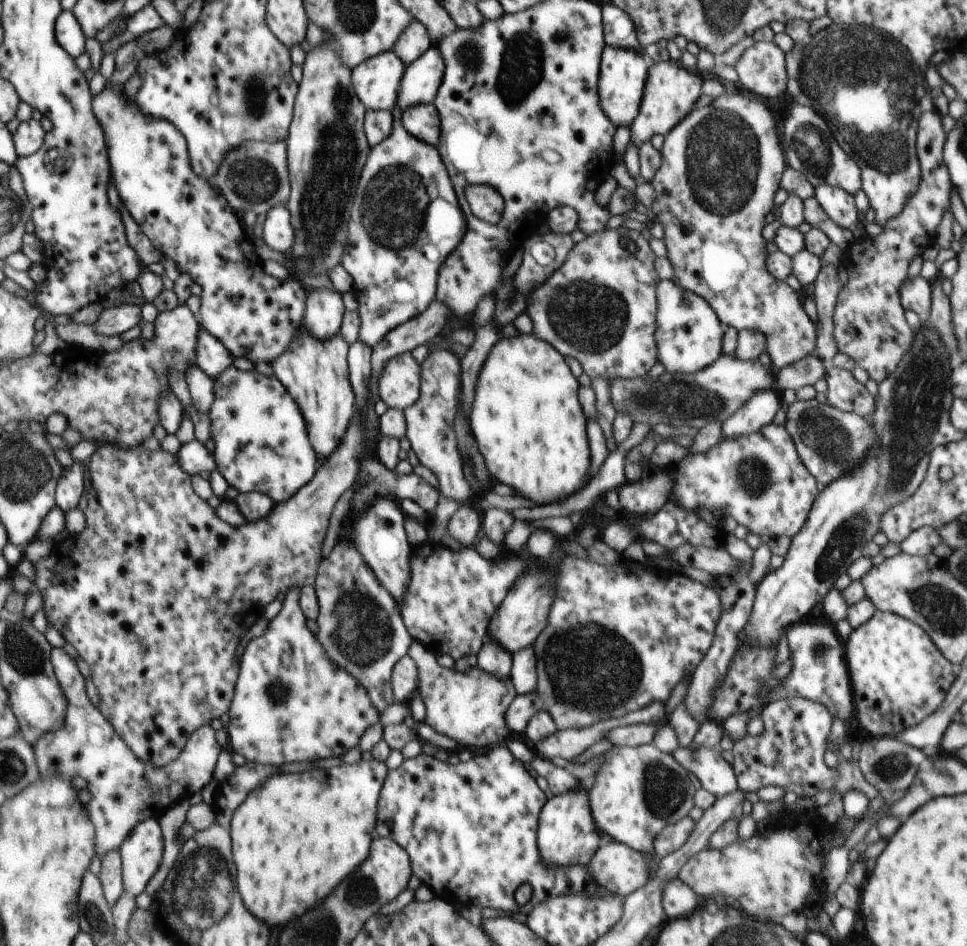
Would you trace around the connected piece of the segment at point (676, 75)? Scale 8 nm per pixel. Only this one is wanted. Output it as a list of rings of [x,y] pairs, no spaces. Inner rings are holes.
[[[672,59],[651,63],[640,112],[630,126],[630,140],[636,148],[640,148],[644,142],[650,142],[652,136],[656,134],[663,136],[668,134],[694,110],[695,103],[703,93],[701,89],[703,80],[700,77],[699,72],[690,72],[680,62],[674,62]]]

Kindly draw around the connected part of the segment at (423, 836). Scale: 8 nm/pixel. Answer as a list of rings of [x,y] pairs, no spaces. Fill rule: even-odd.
[[[500,744],[498,748],[486,750],[484,754],[474,754],[469,761],[460,761],[456,765],[448,761],[439,761],[433,756],[421,753],[413,759],[404,759],[398,768],[388,771],[384,786],[382,786],[382,790],[380,790],[380,798],[378,798],[376,836],[393,838],[408,853],[411,862],[411,872],[420,878],[421,884],[428,886],[434,896],[460,908],[476,905],[481,909],[494,908],[494,910],[511,912],[512,915],[517,912],[527,915],[530,914],[538,904],[542,904],[542,902],[548,900],[548,898],[570,896],[570,894],[574,894],[574,896],[580,894],[580,896],[586,897],[587,895],[584,889],[588,885],[594,885],[597,888],[597,898],[602,898],[602,896],[606,894],[606,890],[590,876],[587,866],[580,866],[580,864],[572,864],[572,866],[546,866],[546,864],[542,862],[540,852],[538,852],[536,832],[538,832],[538,816],[540,816],[540,810],[542,810],[542,806],[546,804],[547,800],[546,794],[539,788],[536,779],[531,776],[523,762],[514,758],[510,750],[508,750],[508,747],[504,746],[504,744]],[[526,882],[532,887],[532,894],[526,904],[519,905],[514,898],[514,894],[516,890]]]

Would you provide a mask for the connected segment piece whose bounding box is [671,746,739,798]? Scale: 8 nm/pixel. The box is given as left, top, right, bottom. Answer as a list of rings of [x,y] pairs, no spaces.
[[[679,746],[674,752],[671,754],[676,761],[684,766],[684,768],[688,772],[692,772],[694,776],[701,783],[701,788],[704,790],[708,790],[717,798],[726,796],[728,794],[732,794],[739,790],[739,786],[737,784],[737,780],[732,770],[732,766],[728,763],[723,757],[721,749],[716,747],[705,747],[702,748],[689,748]]]

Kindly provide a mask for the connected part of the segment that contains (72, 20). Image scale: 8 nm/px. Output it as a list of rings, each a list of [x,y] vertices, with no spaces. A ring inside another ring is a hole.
[[[63,10],[56,22],[57,42],[72,56],[78,58],[85,51],[86,36],[72,11]]]

